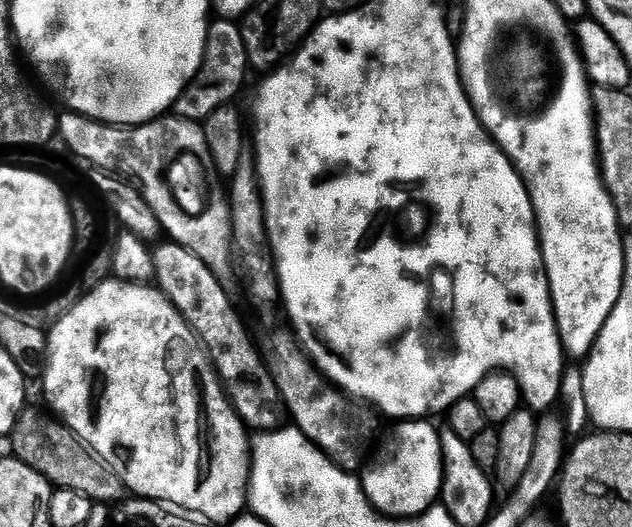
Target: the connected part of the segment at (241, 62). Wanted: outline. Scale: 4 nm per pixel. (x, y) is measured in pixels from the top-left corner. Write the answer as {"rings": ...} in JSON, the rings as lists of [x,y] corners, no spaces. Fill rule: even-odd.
{"rings":[[[218,18],[215,21],[206,30],[206,45],[200,70],[174,103],[172,112],[175,117],[191,122],[205,122],[218,107],[229,105],[234,100],[233,96],[241,90],[242,83],[246,80],[250,59],[244,50],[241,27],[230,18]]]}

